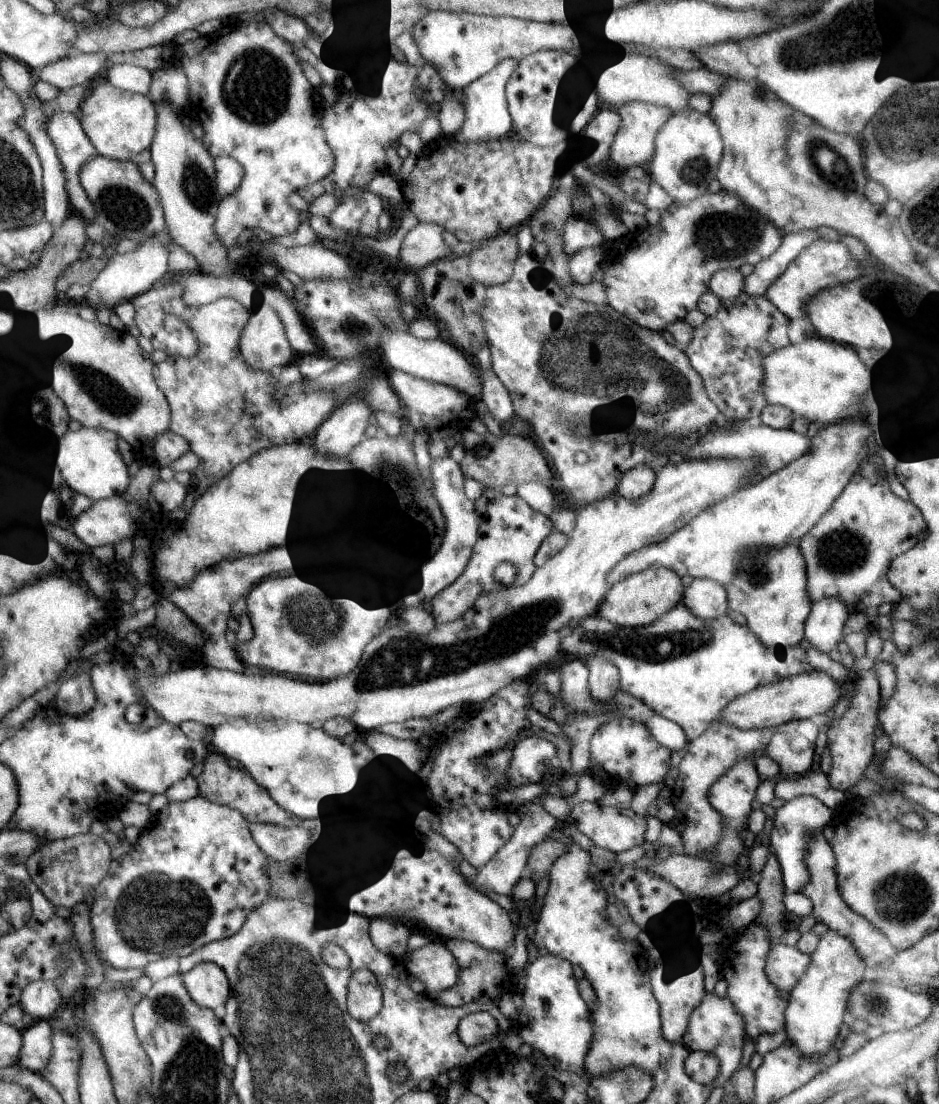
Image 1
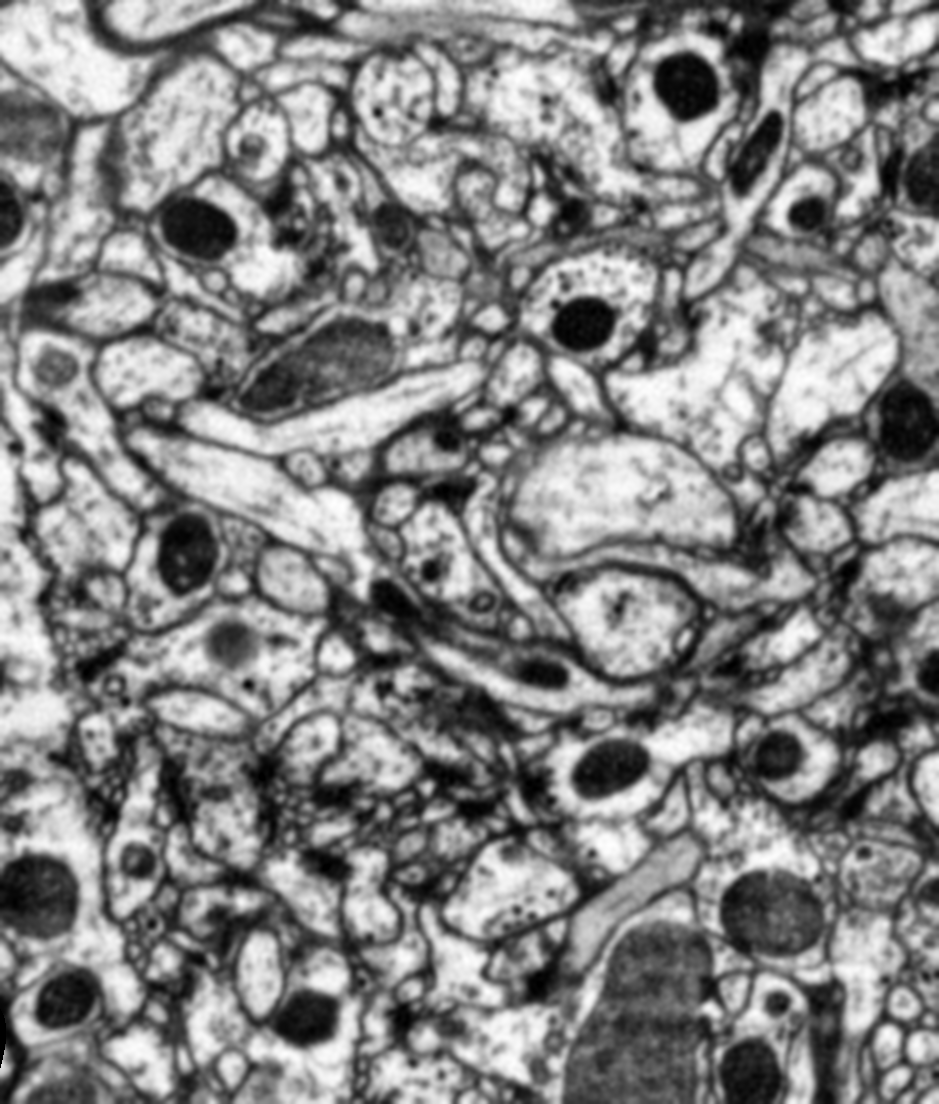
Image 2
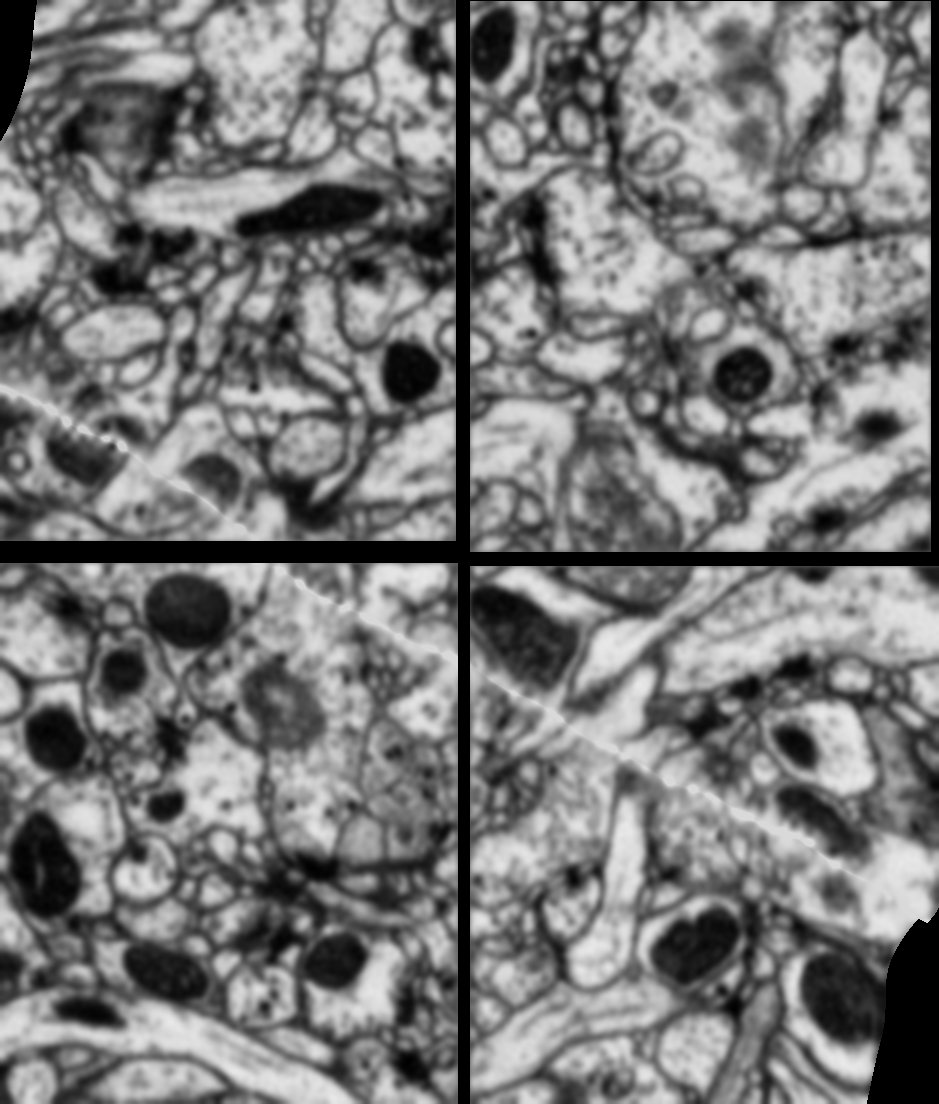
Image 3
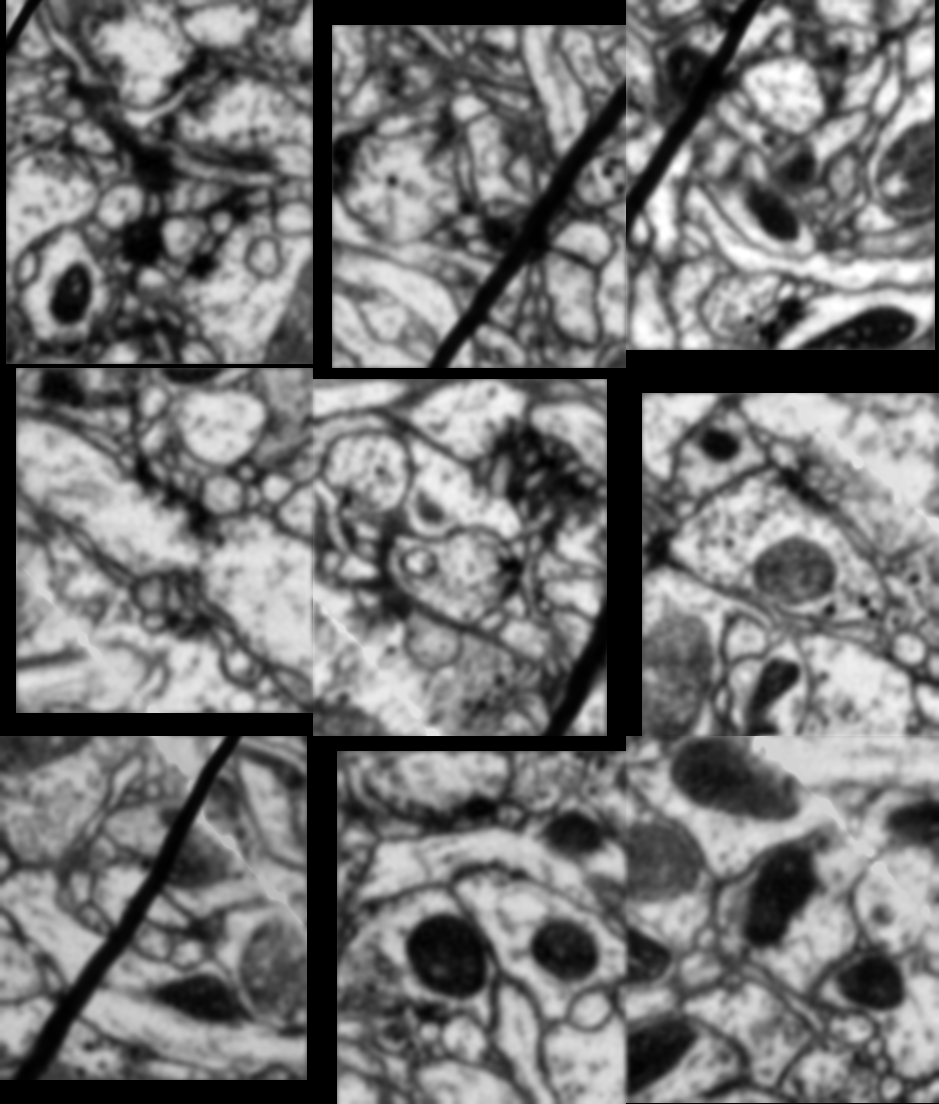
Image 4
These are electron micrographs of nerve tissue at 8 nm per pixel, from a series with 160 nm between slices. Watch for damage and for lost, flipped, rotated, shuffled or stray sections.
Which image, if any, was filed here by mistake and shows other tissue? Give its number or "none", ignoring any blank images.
none

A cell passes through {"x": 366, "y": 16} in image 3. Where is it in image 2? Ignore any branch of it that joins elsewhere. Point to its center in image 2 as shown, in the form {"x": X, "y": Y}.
{"x": 260, "y": 980}

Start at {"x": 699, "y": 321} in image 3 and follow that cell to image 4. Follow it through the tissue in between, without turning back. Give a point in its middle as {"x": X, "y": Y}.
{"x": 651, "y": 423}

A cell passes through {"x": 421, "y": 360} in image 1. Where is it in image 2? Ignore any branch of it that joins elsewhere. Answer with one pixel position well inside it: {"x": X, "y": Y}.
{"x": 366, "y": 421}

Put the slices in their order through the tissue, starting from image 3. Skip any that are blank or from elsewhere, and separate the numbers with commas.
3, 4, 1, 2

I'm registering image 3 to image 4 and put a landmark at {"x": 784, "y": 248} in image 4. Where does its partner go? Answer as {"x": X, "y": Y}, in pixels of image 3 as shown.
{"x": 729, "y": 899}

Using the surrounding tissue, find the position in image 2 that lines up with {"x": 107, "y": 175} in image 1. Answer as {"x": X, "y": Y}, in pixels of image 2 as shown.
{"x": 831, "y": 175}

